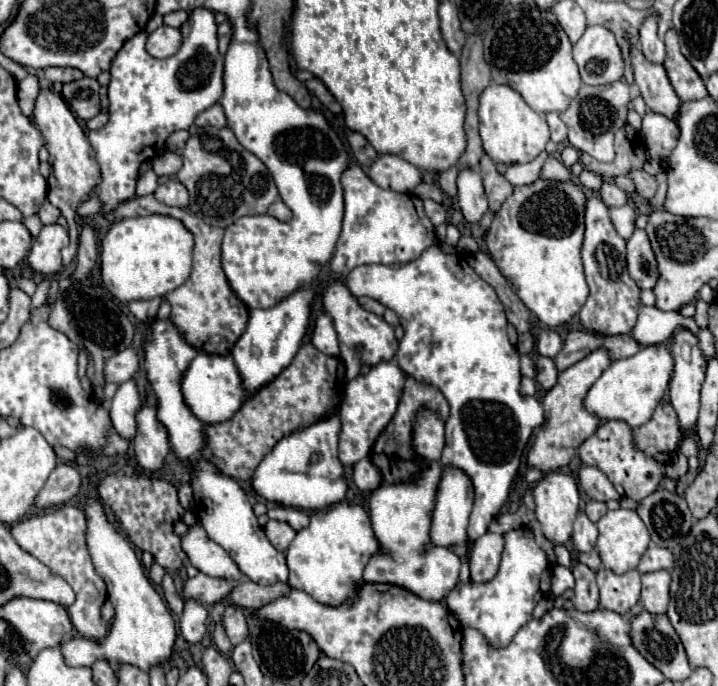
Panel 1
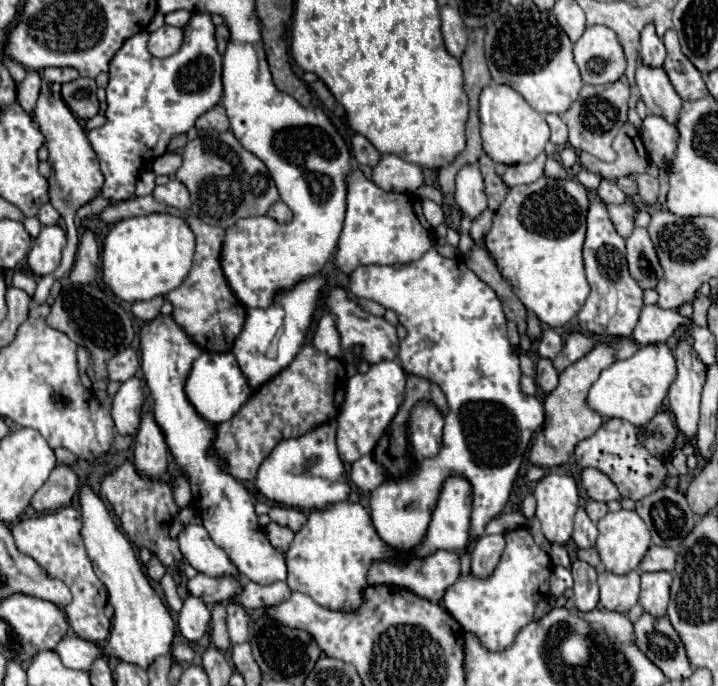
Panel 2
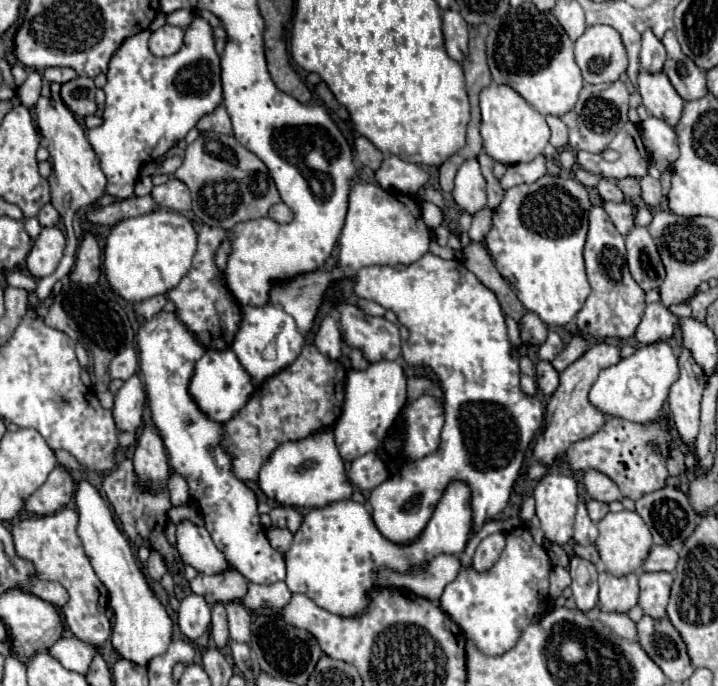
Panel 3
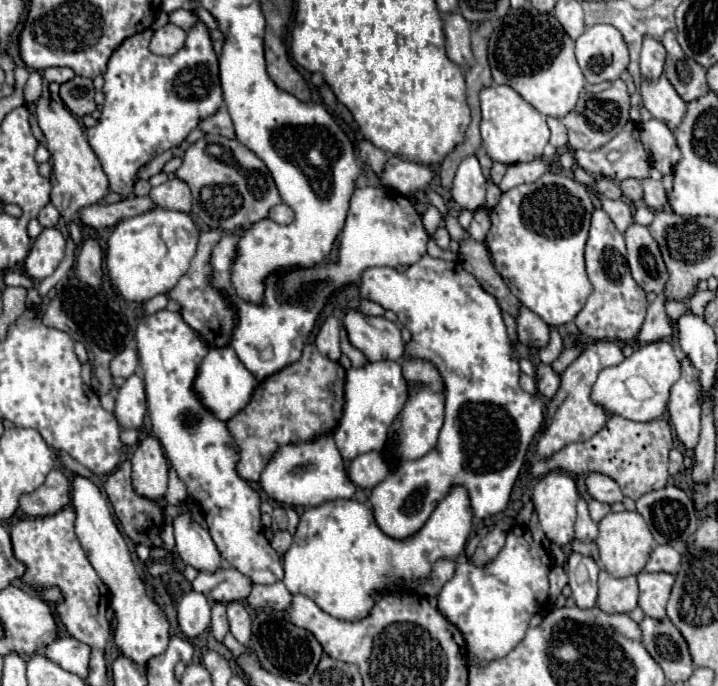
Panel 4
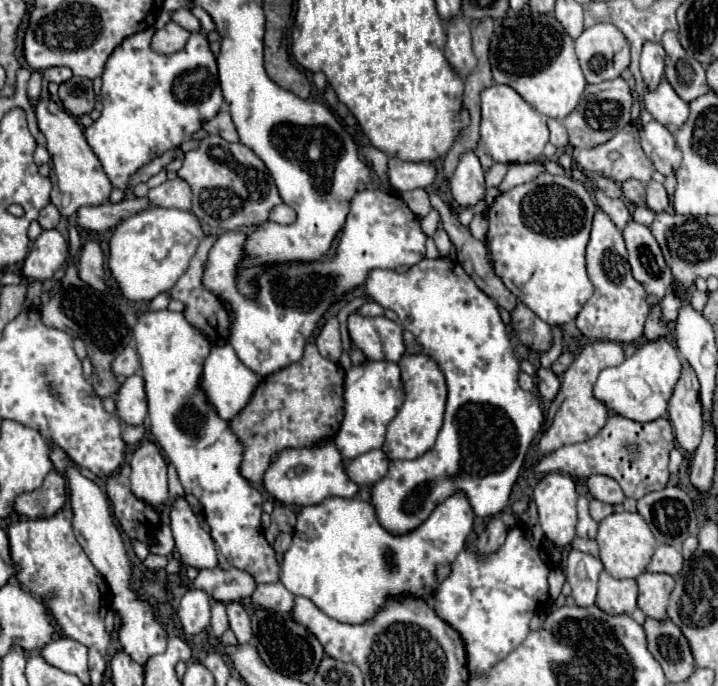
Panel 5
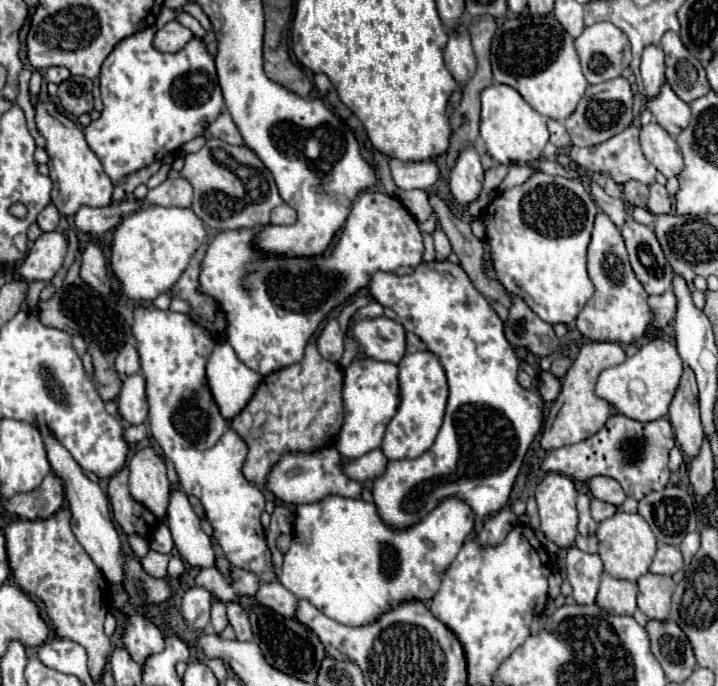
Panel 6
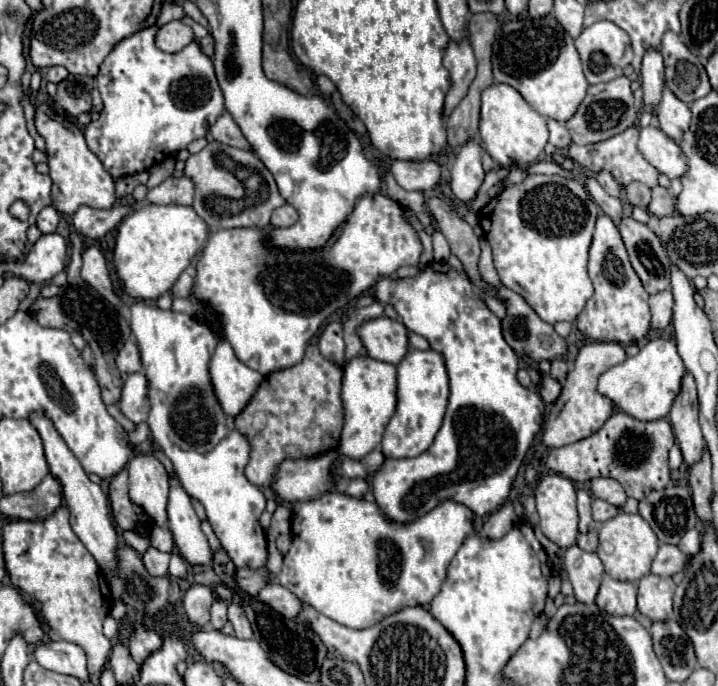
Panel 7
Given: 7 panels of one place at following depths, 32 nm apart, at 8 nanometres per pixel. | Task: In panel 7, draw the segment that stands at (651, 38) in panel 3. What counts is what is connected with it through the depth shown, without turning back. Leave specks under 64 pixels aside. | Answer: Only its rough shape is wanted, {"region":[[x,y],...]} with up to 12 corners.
{"region":[[648,48],[642,58],[644,104],[660,100],[664,60],[660,50]]}

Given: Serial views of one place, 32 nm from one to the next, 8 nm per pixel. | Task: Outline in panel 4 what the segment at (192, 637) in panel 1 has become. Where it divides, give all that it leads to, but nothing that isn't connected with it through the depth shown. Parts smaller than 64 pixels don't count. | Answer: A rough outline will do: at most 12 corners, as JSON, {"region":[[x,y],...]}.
{"region":[[190,592],[178,604],[178,624],[188,638],[210,626],[210,604]]}

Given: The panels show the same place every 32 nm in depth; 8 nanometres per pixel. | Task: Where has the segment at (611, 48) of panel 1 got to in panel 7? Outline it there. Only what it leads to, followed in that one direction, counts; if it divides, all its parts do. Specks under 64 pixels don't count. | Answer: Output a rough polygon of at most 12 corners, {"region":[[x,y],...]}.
{"region":[[596,22],[574,40],[590,84],[622,76],[630,38]]}

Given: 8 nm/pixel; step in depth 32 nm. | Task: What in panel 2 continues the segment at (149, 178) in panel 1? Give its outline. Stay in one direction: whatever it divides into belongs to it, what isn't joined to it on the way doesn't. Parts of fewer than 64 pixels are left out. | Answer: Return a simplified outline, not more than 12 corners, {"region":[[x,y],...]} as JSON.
{"region":[[142,172],[136,196],[150,194],[156,188],[156,174]]}

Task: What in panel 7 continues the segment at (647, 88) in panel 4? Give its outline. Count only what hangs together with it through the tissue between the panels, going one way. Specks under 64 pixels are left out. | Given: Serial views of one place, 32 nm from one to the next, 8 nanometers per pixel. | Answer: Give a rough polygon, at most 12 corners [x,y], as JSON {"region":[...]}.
{"region":[[666,86],[654,106],[658,126],[676,142],[690,108]]}

